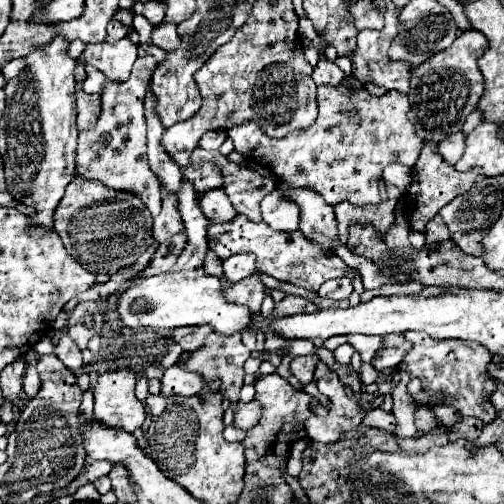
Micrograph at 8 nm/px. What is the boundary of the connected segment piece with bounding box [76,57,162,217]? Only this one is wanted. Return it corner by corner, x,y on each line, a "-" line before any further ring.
138,57
128,81
124,83
108,81
108,85
118,85
118,89
108,87
104,91
102,115
98,117
98,123
94,127
78,133
78,147
76,147
76,173
80,177
98,181
118,191
134,193
144,201
144,205
154,217
162,209
162,199
160,199
158,177
154,177
154,173
150,171
146,157
144,99
146,99
146,89
150,87
150,77
156,67
158,61
154,61
154,57

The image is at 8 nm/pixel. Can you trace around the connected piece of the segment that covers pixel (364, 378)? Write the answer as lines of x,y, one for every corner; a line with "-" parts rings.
362,363
360,369
360,380
366,386
376,381
379,372
371,364

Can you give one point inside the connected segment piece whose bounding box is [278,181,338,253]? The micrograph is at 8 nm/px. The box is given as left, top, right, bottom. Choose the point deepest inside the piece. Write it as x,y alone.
318,224

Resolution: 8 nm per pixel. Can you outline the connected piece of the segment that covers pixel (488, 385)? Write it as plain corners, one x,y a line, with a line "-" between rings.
408,331
404,337
412,341
414,347
402,359
398,369
406,371
412,379
422,381
422,389
436,397
432,405
452,405
460,417
476,417
482,423
492,423
496,419
496,409
490,401
490,395
496,391
496,383
488,377
488,363
492,361
492,355
482,345
460,339
436,341
426,333
416,331

